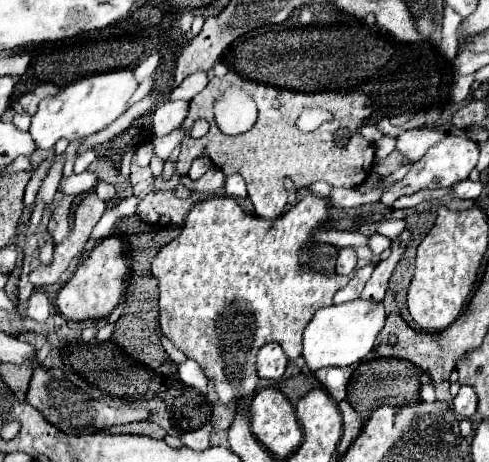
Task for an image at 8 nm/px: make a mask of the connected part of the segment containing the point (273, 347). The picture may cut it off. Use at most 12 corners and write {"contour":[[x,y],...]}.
{"contour":[[267,343],[257,355],[259,377],[279,379],[289,359],[279,343]]}

